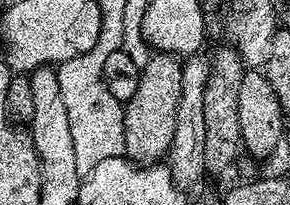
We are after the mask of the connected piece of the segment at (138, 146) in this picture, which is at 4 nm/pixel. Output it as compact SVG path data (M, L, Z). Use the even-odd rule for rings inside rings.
M150 54L147 65L141 68L139 85L124 104L125 155L138 165L153 165L164 160L175 137L175 113L179 113L179 93L183 63L176 55Z

